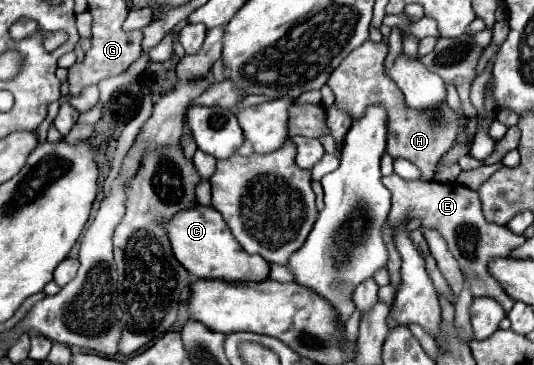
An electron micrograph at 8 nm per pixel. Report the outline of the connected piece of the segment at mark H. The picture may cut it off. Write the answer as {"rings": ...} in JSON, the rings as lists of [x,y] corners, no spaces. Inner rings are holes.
{"rings":[[[366,40],[360,48],[352,50],[352,54],[348,54],[348,58],[344,58],[344,62],[332,72],[332,76],[328,78],[328,86],[336,96],[336,104],[342,110],[348,110],[348,114],[352,114],[352,120],[358,120],[372,104],[384,106],[388,114],[386,152],[418,166],[422,172],[422,180],[432,180],[436,164],[454,146],[456,136],[466,126],[468,118],[464,114],[454,112],[446,102],[444,106],[440,106],[440,114],[416,114],[416,110],[408,110],[398,86],[394,86],[394,82],[384,74],[383,64],[387,52],[385,41],[378,43]]]}

